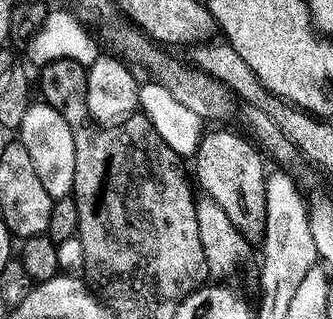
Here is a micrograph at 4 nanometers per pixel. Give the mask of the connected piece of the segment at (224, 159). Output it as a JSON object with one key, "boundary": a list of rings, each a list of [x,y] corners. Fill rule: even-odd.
{"boundary":[[[209,131],[194,157],[194,180],[198,188],[200,183],[200,192],[226,212],[245,240],[260,242],[264,239],[264,227],[268,224],[266,190],[270,172],[269,169],[264,169],[265,157],[261,149],[247,135],[244,136],[239,136],[236,132]]]}

